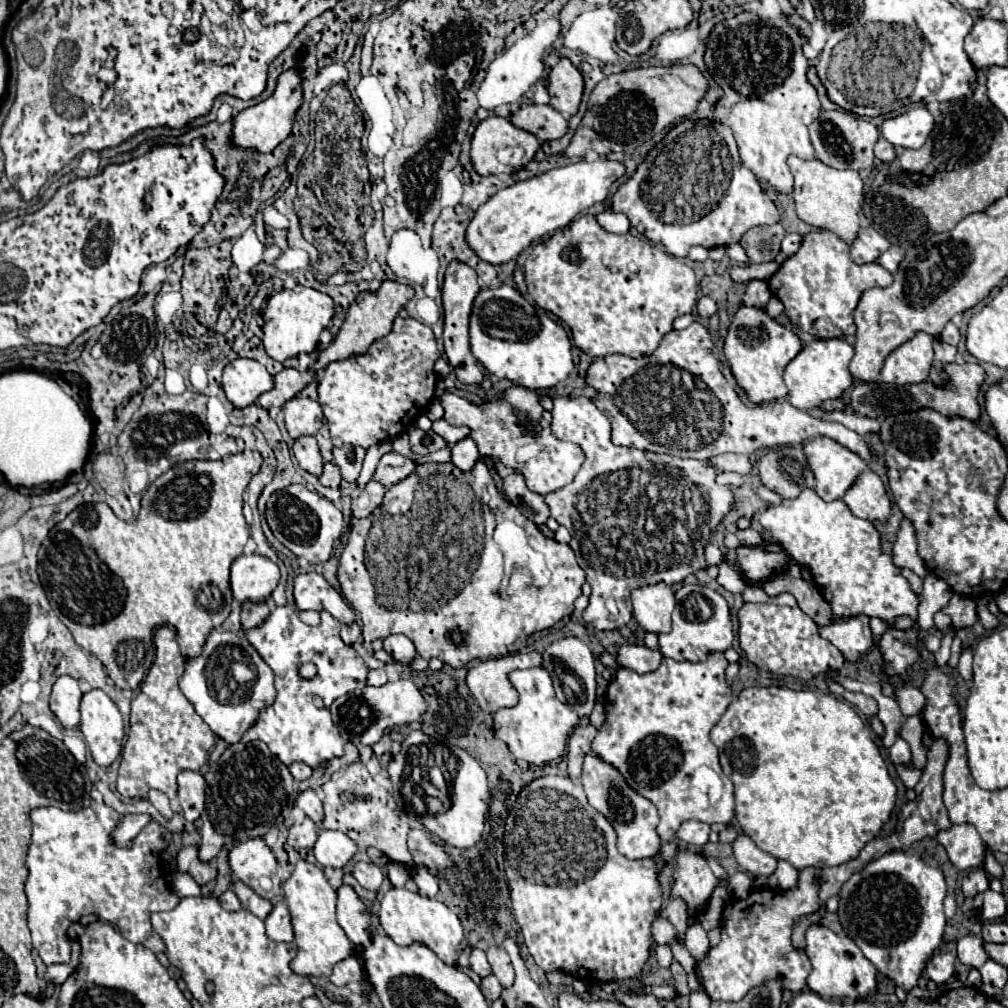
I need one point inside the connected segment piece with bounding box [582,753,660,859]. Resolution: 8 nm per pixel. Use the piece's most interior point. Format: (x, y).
(634, 817)

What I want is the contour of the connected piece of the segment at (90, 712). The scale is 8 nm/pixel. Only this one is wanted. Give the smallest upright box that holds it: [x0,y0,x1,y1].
[80,689,124,767]

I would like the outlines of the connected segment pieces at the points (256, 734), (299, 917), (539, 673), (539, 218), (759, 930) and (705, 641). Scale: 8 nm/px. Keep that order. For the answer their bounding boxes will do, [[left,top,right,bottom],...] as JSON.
[[242,605,368,767],[282,861,352,977],[494,667,580,765],[466,159,626,265],[700,867,820,1001],[660,585,734,661]]

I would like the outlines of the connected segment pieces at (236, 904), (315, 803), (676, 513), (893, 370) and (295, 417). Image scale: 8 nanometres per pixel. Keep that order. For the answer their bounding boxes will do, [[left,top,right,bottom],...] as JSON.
[[218,889,242,911],[296,789,324,823],[546,397,732,629],[882,333,934,385],[284,395,324,439]]

